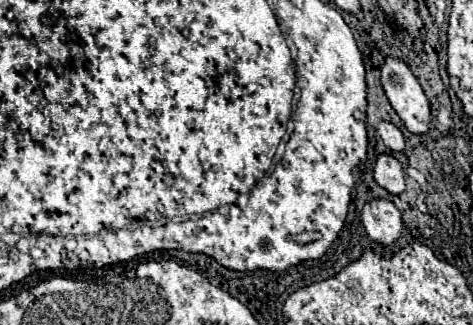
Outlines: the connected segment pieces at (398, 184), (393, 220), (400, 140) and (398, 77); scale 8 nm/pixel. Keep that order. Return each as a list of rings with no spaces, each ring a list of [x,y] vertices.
[[[388,152],[380,154],[374,166],[374,180],[386,188],[390,194],[400,194],[406,188],[402,164]]]
[[[374,198],[362,208],[362,224],[374,242],[384,246],[398,240],[402,232],[400,210],[386,198]]]
[[[382,120],[378,124],[378,134],[382,138],[382,142],[392,150],[392,152],[402,152],[404,150],[404,136],[400,132],[400,128],[396,128],[392,122]]]
[[[386,56],[380,72],[382,88],[404,126],[412,134],[426,134],[430,126],[430,102],[408,64],[396,56]]]

